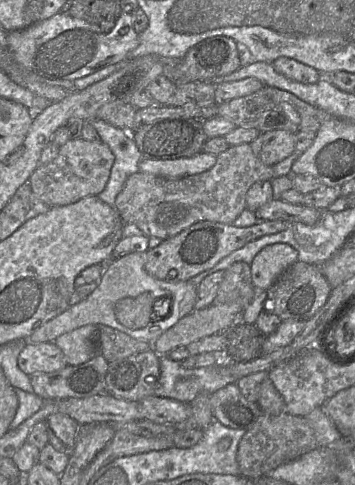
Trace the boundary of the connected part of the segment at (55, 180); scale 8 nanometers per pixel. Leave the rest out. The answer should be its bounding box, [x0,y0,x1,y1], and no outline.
[27,139,114,206]

